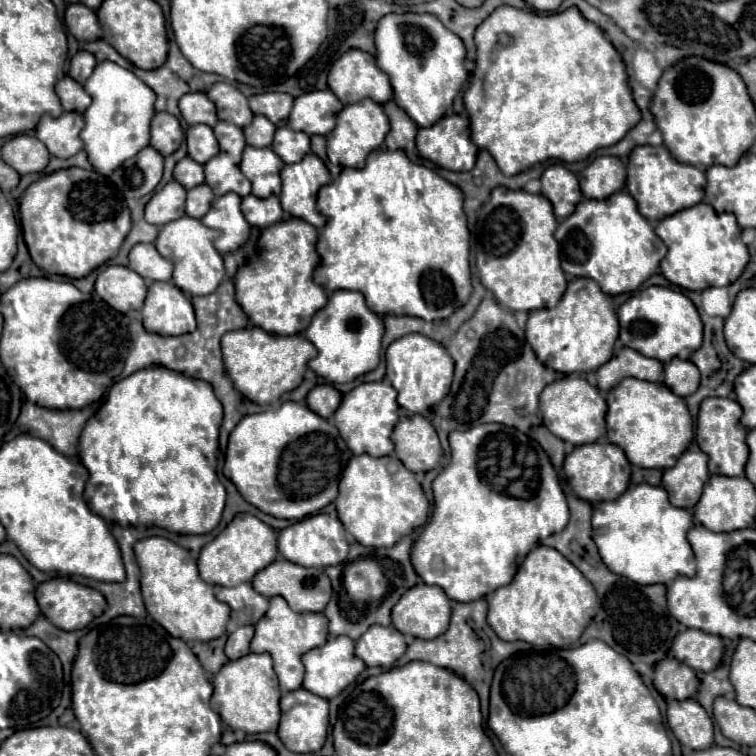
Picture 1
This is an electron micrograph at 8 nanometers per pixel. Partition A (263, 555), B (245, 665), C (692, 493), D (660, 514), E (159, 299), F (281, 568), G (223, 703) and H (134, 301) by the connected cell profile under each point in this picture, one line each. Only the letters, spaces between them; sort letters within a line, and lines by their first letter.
A
B G
C
D
E
F
H

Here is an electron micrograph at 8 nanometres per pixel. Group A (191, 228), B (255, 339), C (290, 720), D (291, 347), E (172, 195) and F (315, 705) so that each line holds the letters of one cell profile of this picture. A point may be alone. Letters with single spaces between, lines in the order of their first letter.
A
B D
C F
E

